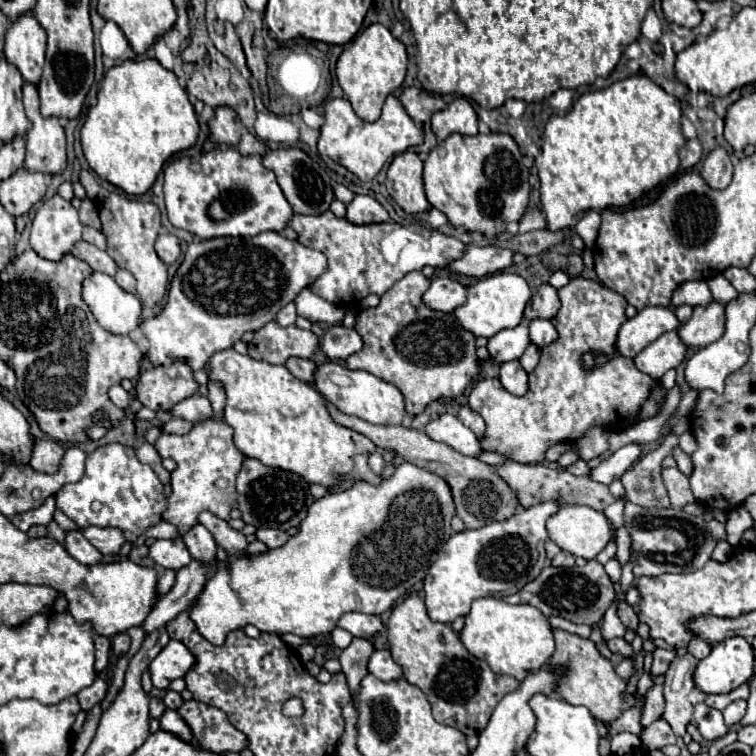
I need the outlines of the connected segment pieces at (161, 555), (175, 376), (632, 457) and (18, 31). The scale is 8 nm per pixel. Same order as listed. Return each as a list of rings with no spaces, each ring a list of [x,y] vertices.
[[[177,538],[177,540],[155,540],[155,544],[149,548],[149,558],[163,568],[179,570],[185,564],[189,564],[191,554],[185,548],[185,544],[181,544],[181,538]]]
[[[185,362],[145,370],[135,382],[135,398],[155,412],[169,412],[173,404],[195,392],[193,370]]]
[[[627,444],[627,446],[619,448],[619,450],[615,450],[597,468],[593,468],[591,474],[589,474],[589,478],[593,482],[611,484],[613,480],[619,480],[629,470],[629,466],[633,466],[639,460],[641,452],[643,452],[643,446],[641,444]]]
[[[33,12],[19,14],[5,34],[5,58],[19,68],[25,80],[37,84],[45,62],[47,32]]]

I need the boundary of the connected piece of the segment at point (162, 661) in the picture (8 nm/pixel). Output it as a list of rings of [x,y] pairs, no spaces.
[[[171,640],[161,652],[159,656],[149,664],[149,672],[151,672],[151,680],[155,688],[169,688],[169,684],[175,678],[183,678],[189,668],[193,666],[195,658],[193,654],[177,640]]]

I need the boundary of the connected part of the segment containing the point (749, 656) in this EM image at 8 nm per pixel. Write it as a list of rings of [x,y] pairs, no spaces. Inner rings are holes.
[[[733,636],[729,640],[719,642],[717,646],[713,646],[711,654],[699,662],[699,666],[695,670],[695,684],[705,694],[727,694],[727,692],[735,690],[737,686],[749,682],[753,672],[755,672],[755,650],[753,650],[753,646],[747,642],[747,638]]]

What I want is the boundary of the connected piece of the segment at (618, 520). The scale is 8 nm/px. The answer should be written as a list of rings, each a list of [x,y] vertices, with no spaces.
[[[613,502],[605,508],[605,516],[613,524],[613,528],[619,528],[623,524],[623,502]]]

